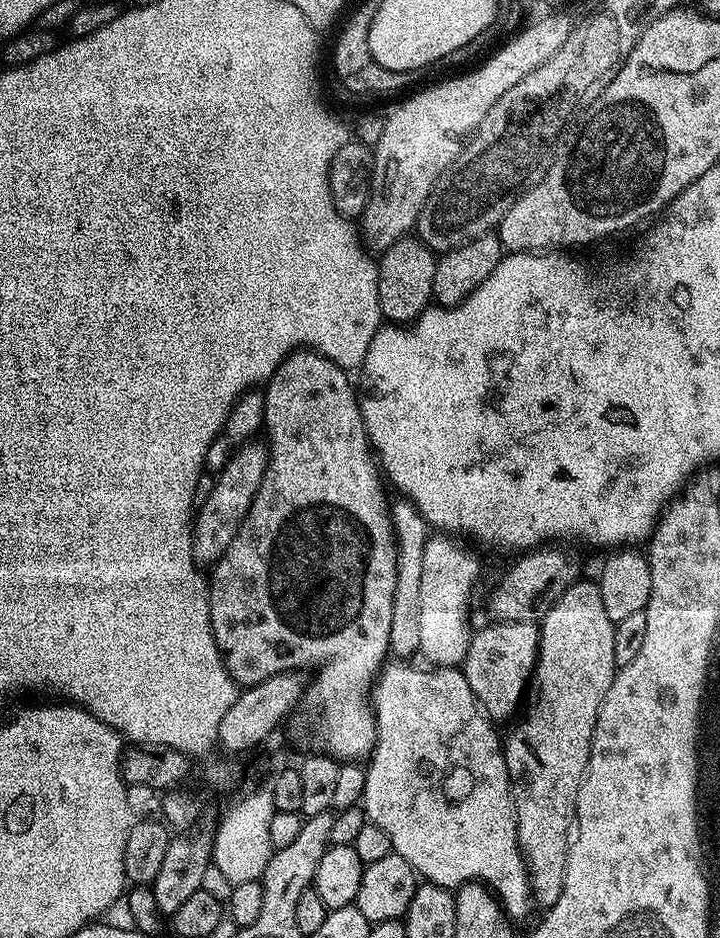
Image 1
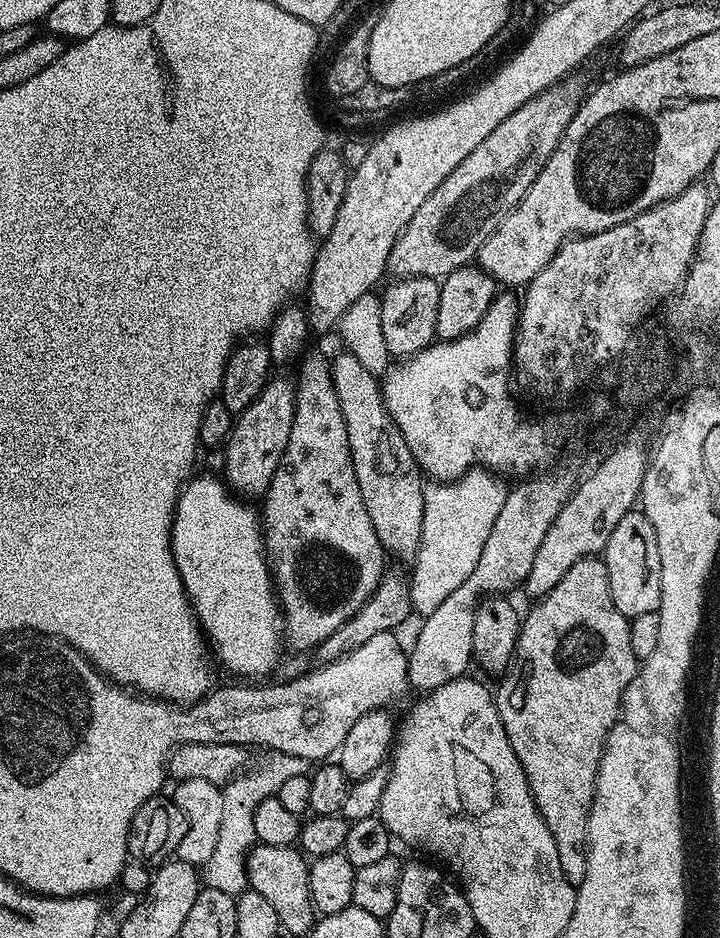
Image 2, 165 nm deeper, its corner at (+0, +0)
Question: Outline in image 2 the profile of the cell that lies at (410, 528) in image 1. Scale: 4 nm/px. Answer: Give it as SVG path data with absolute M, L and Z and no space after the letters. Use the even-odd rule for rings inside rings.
M340 350L336 357L331 357L330 367L334 394L338 394L338 406L346 422L346 438L350 442L358 490L362 490L362 502L366 502L366 514L370 514L370 522L374 522L385 553L411 562L416 558L422 538L425 477L410 446L406 446L406 438L402 438L402 430L398 430L394 418L390 418L386 410L377 373L362 366L347 350Z

